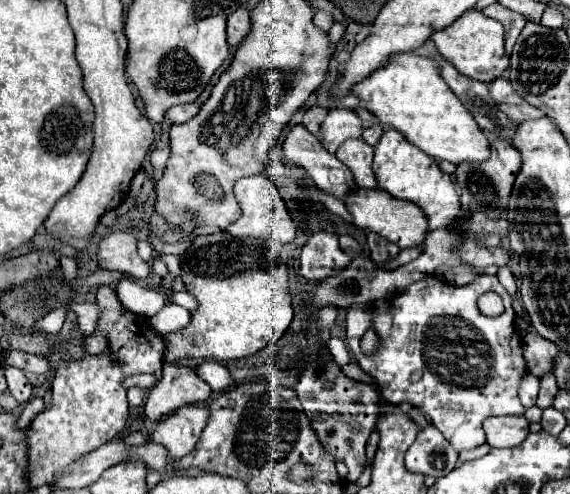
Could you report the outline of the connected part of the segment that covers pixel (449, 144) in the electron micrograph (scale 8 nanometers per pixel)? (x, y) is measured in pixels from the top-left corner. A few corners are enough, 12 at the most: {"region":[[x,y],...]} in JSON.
{"region":[[393,55],[357,83],[361,107],[439,161],[491,141],[435,59]]}

